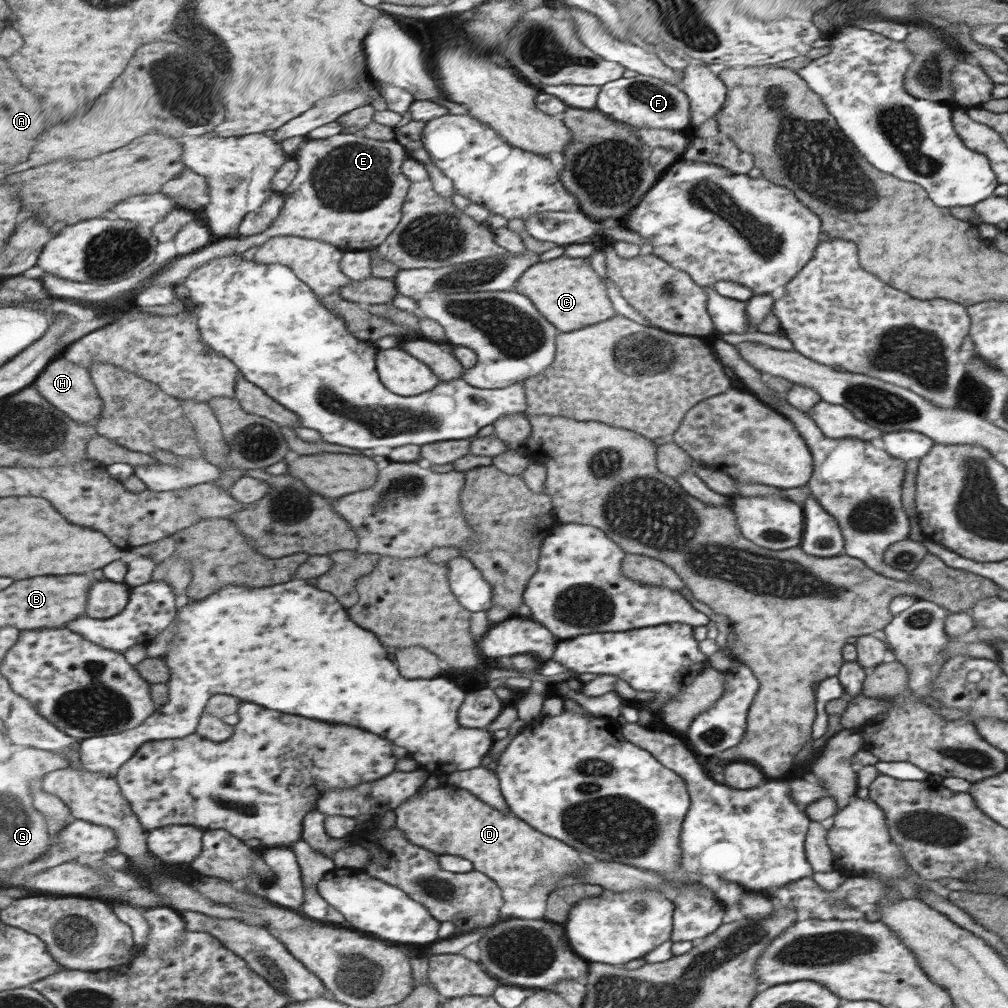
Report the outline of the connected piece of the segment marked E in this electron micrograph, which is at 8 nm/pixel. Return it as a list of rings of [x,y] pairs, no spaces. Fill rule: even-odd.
[[[340,132],[325,139],[308,139],[299,148],[293,158],[299,163],[299,172],[295,180],[284,190],[285,206],[281,210],[280,218],[277,218],[273,225],[269,226],[265,232],[255,234],[255,236],[237,236],[228,238],[218,238],[205,248],[199,248],[199,252],[180,255],[175,262],[168,264],[157,277],[150,279],[148,284],[133,294],[134,297],[144,292],[151,286],[175,287],[183,285],[195,270],[207,266],[217,258],[226,258],[233,254],[247,252],[253,246],[262,246],[267,240],[277,236],[303,236],[303,238],[315,238],[323,240],[329,244],[335,244],[345,251],[363,251],[376,248],[385,237],[397,226],[401,218],[401,207],[405,200],[407,189],[411,188],[411,183],[405,174],[400,170],[403,158],[403,146],[393,141],[376,141],[363,136],[362,134],[351,134]]]

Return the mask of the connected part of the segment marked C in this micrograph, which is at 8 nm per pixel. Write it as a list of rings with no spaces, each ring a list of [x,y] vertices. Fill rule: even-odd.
[[[559,256],[547,262],[537,262],[529,266],[525,274],[521,274],[515,292],[529,294],[529,298],[533,298],[533,306],[537,306],[537,310],[541,310],[541,314],[545,314],[545,318],[549,318],[549,322],[553,322],[553,326],[557,326],[561,333],[608,321],[613,316],[612,302],[605,294],[605,284],[591,270],[587,260]]]

